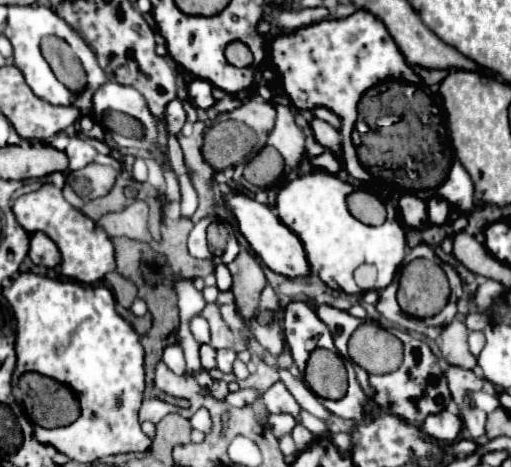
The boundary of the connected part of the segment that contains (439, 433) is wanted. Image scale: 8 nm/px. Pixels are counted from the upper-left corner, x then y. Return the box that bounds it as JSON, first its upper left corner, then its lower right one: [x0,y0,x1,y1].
[418,411,462,441]

